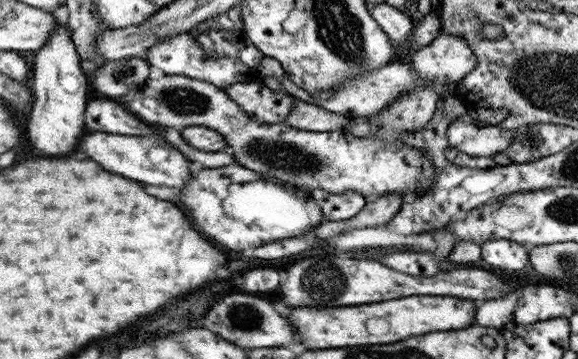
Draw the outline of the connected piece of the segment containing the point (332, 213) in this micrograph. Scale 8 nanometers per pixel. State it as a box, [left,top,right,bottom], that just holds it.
[308,188,369,221]

